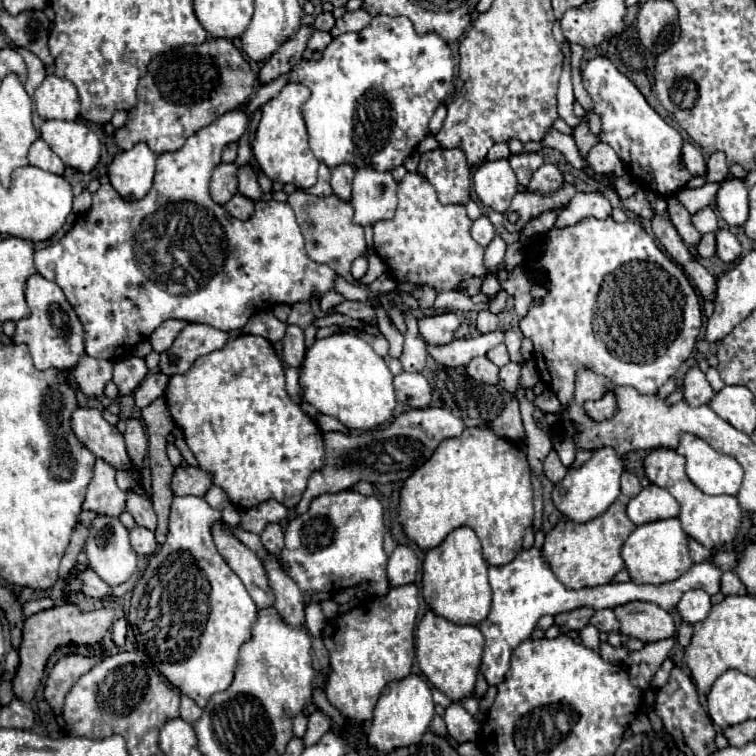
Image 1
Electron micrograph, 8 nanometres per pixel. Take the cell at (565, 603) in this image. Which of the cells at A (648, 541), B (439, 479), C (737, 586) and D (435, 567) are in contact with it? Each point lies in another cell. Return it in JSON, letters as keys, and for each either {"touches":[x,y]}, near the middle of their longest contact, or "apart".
{"A":{"touches":[663,583]},"B":{"touches":[508,562]},"C":{"touches":[721,581]},"D":{"touches":[491,596]}}

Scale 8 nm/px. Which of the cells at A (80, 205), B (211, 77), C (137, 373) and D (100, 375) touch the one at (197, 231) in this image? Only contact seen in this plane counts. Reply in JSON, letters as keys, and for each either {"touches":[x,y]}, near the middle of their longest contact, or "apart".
{"A":{"touches":[90,206]},"B":{"touches":[194,133]},"C":{"touches":[123,357]},"D":{"touches":[99,358]}}

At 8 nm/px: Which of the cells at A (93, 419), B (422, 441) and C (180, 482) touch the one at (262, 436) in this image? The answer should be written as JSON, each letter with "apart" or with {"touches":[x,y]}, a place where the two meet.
{"A":"apart","B":{"touches":[314,472]},"C":{"touches":[207,472]}}

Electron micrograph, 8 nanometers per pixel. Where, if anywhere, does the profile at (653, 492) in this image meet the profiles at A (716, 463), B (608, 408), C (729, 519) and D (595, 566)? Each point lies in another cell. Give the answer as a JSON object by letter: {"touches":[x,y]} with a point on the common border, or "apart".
{"A":"apart","B":"apart","C":{"touches":[670,495]},"D":{"touches":[626,508]}}

